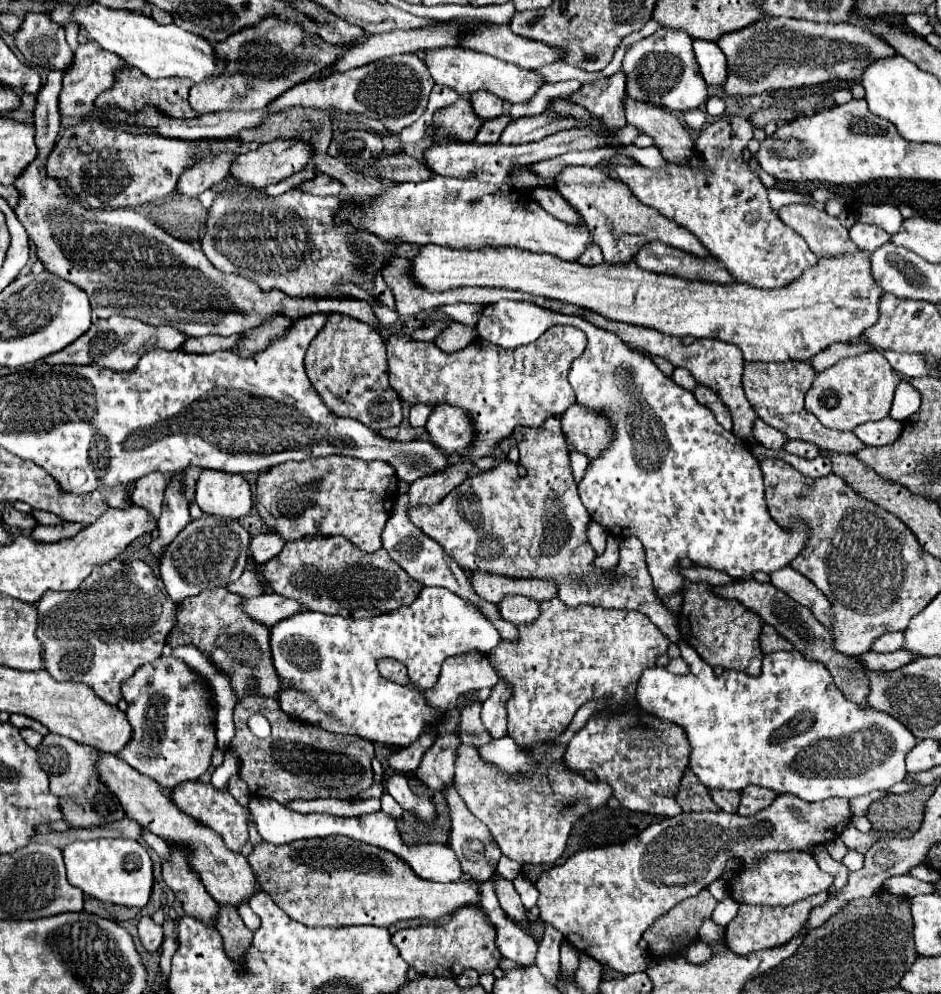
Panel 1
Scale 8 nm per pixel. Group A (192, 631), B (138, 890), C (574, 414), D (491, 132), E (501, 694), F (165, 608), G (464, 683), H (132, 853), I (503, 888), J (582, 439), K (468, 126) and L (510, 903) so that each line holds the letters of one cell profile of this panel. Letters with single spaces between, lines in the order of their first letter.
A
B H
C J
D
E
F
G
I L
K

